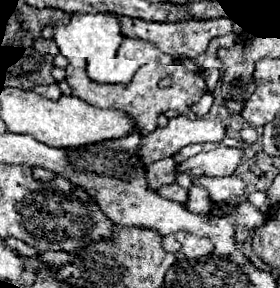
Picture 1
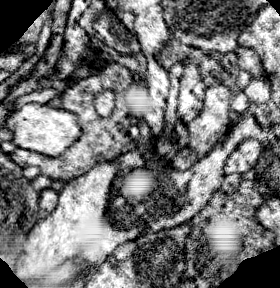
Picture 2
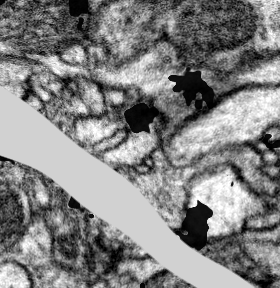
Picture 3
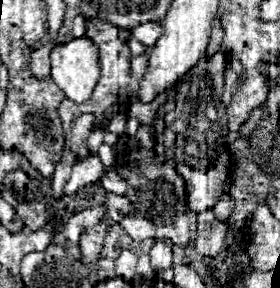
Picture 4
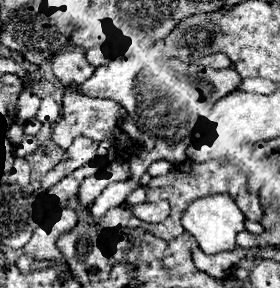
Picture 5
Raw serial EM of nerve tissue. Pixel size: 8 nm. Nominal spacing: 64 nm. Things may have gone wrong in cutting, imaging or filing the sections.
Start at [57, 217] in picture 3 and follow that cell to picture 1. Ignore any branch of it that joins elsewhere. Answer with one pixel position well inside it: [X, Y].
[237, 82]

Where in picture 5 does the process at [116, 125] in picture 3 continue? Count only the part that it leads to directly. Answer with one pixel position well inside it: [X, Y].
[83, 151]

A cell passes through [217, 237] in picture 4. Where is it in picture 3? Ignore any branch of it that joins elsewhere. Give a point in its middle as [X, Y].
[77, 56]

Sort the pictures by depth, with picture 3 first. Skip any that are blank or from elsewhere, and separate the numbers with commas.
3, 1, 2, 5, 4

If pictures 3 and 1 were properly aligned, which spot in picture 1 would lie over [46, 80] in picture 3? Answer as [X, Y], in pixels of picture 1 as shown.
[247, 217]

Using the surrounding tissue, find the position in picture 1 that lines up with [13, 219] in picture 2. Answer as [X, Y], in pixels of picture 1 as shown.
[26, 71]

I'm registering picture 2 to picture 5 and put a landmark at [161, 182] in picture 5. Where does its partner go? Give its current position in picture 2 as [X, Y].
[121, 130]

